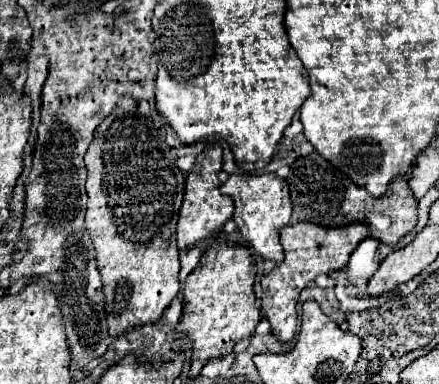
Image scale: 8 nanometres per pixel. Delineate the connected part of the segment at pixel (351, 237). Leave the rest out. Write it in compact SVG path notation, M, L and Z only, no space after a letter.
M299 222L295 226L285 226L281 230L281 244L285 250L285 260L277 268L273 268L269 274L263 276L263 296L261 296L261 310L263 316L271 324L271 334L279 342L289 342L297 332L297 312L295 304L299 300L299 292L309 286L319 274L329 274L341 270L351 252L361 244L363 238L369 236L369 228L365 224L347 224L343 228L323 228L319 224L311 222Z

